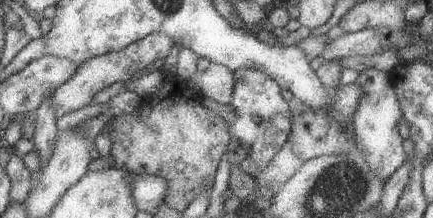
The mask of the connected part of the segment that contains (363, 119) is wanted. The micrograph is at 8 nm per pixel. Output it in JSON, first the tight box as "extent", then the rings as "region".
{"extent":[352,68,408,181],"region":[[[367,68],[359,72],[355,83],[364,93],[352,117],[357,145],[373,173],[385,181],[408,158],[404,150],[404,139],[397,129],[402,111],[396,95],[396,87],[391,72],[377,68]]]}

